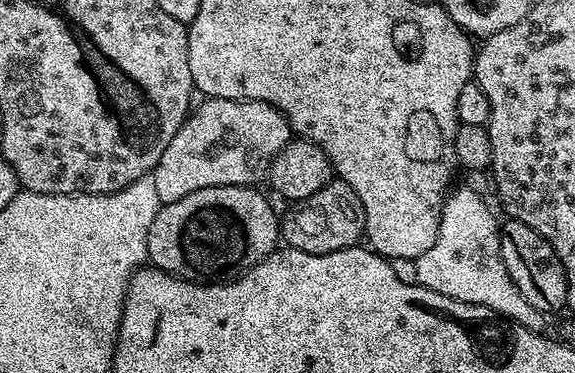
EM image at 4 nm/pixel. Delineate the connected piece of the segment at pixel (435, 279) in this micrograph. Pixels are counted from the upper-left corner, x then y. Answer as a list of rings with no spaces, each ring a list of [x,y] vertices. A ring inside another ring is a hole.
[[[465,187],[456,189],[447,196],[445,203],[442,204],[442,218],[440,219],[440,231],[436,235],[436,243],[432,243],[432,247],[428,247],[428,251],[424,251],[424,255],[420,255],[416,260],[389,258],[396,279],[409,285],[420,284],[428,291],[448,295],[460,303],[468,303],[471,307],[477,307],[479,310],[482,308],[482,311],[489,311],[499,318],[513,321],[515,325],[530,329],[533,333],[542,333],[545,330],[546,321],[548,321],[547,314],[532,307],[528,303],[528,299],[524,299],[524,295],[520,295],[520,287],[516,287],[516,283],[512,283],[512,275],[508,275],[508,271],[504,267],[504,259],[500,251],[500,235],[498,234],[499,218],[494,218],[494,213],[489,209],[490,205],[486,199]]]

